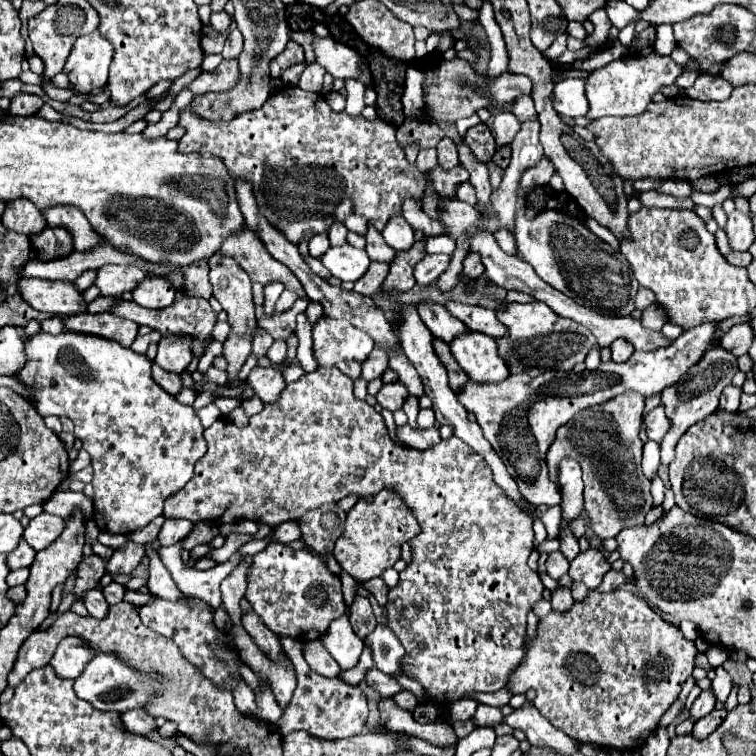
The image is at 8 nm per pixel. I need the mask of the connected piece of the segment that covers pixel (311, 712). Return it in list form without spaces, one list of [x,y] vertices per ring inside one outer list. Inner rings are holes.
[[[278,635],[278,639],[280,639],[280,645],[282,645],[284,653],[294,663],[296,675],[298,675],[298,687],[296,687],[288,707],[284,709],[282,717],[276,723],[278,733],[288,735],[290,731],[302,729],[302,731],[308,731],[314,737],[330,739],[330,741],[348,739],[348,737],[354,737],[354,735],[362,733],[362,729],[366,725],[366,717],[368,717],[366,695],[358,687],[342,681],[340,677],[328,679],[328,677],[322,677],[316,671],[312,671],[302,657],[302,643],[298,643],[290,637],[284,637],[284,635]]]

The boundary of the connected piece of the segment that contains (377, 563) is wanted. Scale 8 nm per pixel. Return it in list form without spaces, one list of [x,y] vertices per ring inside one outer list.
[[[382,489],[378,495],[368,495],[366,499],[360,499],[348,511],[344,533],[338,537],[332,555],[348,575],[364,583],[372,577],[380,577],[384,569],[390,569],[400,559],[400,547],[414,535],[418,535],[414,513],[406,507],[400,495]]]

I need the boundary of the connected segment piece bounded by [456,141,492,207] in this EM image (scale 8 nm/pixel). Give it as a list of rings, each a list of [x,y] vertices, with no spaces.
[[[458,141],[456,143],[456,149],[458,149],[460,165],[470,173],[470,183],[474,185],[476,195],[478,195],[478,205],[480,207],[488,205],[490,203],[492,187],[490,187],[490,181],[488,181],[488,167],[486,167],[486,163],[474,159],[470,147],[466,147],[464,141]]]

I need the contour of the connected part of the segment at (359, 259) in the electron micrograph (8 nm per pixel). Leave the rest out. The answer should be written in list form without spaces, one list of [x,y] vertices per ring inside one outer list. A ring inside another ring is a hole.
[[[340,245],[340,247],[330,247],[322,257],[322,265],[338,279],[342,281],[352,281],[356,283],[370,265],[370,259],[364,249],[356,249],[352,245]]]

